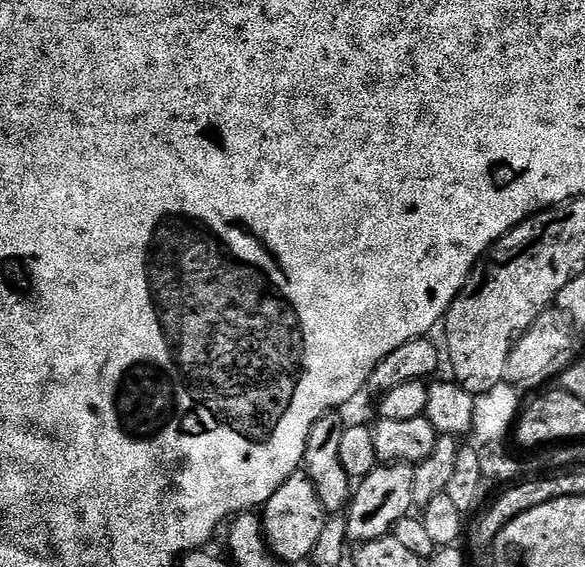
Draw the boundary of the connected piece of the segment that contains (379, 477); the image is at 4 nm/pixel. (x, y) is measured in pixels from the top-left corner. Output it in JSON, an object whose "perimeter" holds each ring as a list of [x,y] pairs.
{"perimeter":[[[393,463],[391,465],[378,465],[372,472],[355,484],[351,500],[346,508],[348,520],[348,538],[353,544],[369,543],[378,537],[389,534],[392,527],[403,519],[409,518],[413,510],[412,494],[414,493],[414,473],[407,463]]]}

